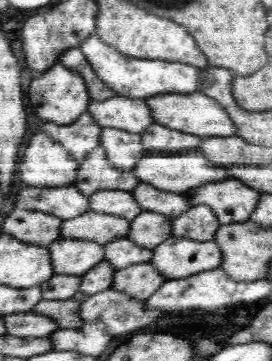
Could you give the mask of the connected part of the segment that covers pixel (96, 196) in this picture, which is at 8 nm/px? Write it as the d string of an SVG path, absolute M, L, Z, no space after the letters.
M101 190L91 194L89 200L90 212L114 213L130 221L143 212L130 191Z

